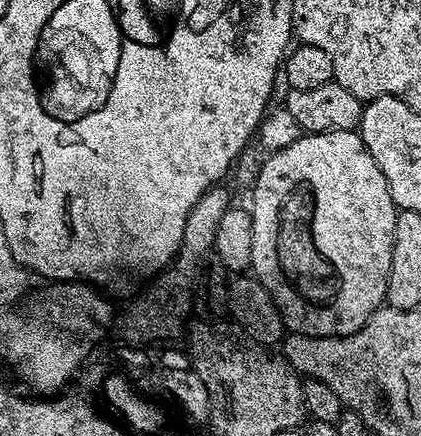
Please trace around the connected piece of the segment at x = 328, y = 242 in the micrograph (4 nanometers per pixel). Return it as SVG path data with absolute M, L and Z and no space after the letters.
M319 131L302 133L292 145L279 151L269 152L265 156L262 168L258 171L258 180L254 183L254 204L248 210L252 217L252 257L250 267L253 274L266 286L268 293L278 306L283 324L291 332L315 337L337 337L351 335L360 330L374 316L375 311L386 303L386 286L390 280L392 257L394 256L394 234L399 208L394 205L394 198L388 189L384 173L362 144L358 131Z

